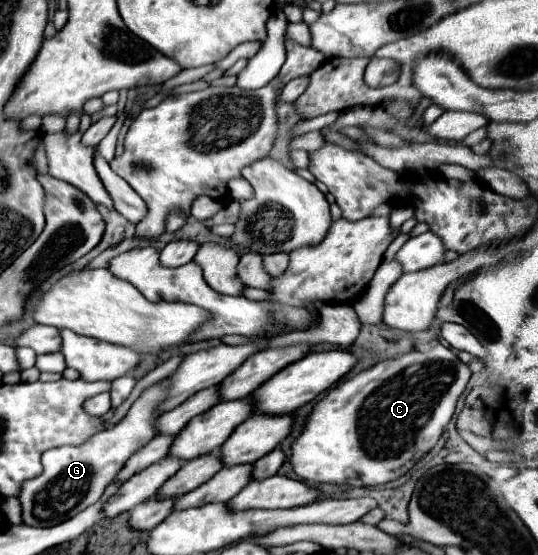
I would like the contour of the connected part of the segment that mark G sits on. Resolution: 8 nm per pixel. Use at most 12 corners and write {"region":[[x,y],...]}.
{"region":[[165,378],[119,424],[47,450],[17,496],[23,524],[55,526],[95,504],[157,436]]}

